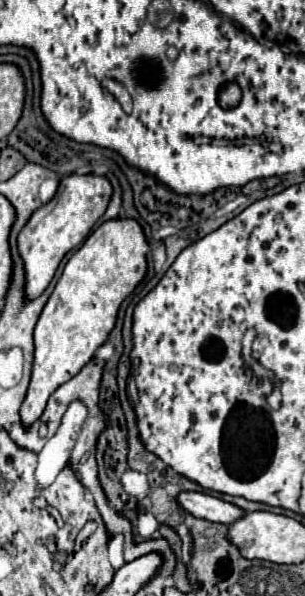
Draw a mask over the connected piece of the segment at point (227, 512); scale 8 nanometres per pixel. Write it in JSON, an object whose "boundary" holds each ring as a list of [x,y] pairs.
{"boundary":[[[181,491],[177,495],[177,503],[197,519],[205,519],[211,523],[223,523],[223,525],[231,525],[233,521],[237,521],[245,513],[239,507],[225,503],[217,497],[211,497],[207,493]]]}

